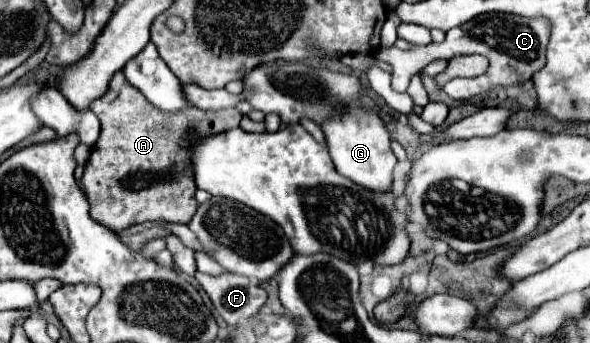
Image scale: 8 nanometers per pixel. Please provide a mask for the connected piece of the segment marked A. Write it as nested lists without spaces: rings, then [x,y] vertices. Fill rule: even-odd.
[[[123,69],[113,75],[107,93],[95,99],[89,109],[101,121],[101,135],[91,149],[91,159],[85,165],[81,183],[91,205],[91,217],[113,231],[145,221],[189,223],[197,209],[197,185],[189,147],[199,137],[211,137],[211,133],[239,127],[243,119],[235,107],[221,111],[189,107],[163,113],[123,77]]]

